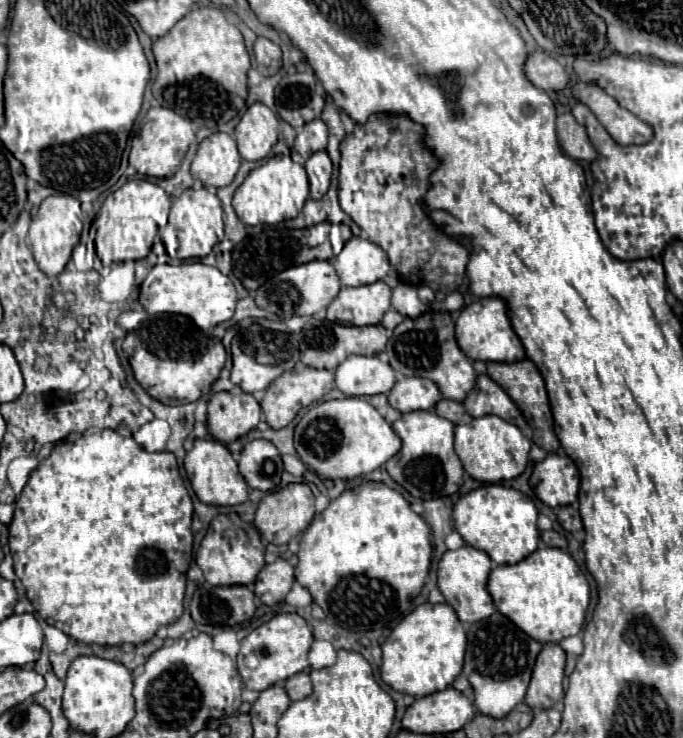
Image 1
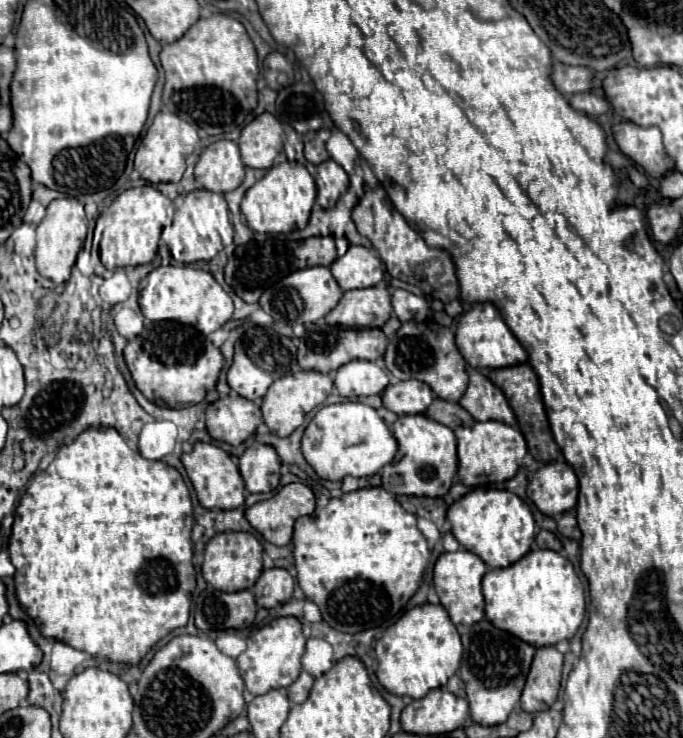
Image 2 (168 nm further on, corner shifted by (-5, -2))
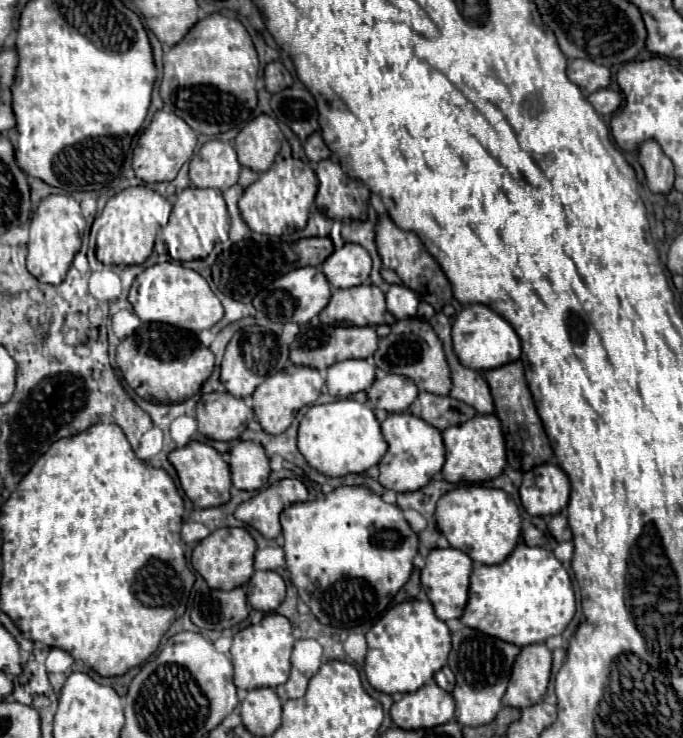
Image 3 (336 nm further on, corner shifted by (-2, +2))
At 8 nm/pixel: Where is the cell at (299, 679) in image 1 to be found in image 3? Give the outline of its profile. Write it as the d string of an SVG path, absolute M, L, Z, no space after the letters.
M291 670L291 676L289 676L289 680L285 682L285 684L281 684L281 686L277 686L277 694L279 694L279 698L285 702L285 700L291 700L291 698L303 698L303 694L305 694L305 690L307 690L307 678L299 672L299 670Z

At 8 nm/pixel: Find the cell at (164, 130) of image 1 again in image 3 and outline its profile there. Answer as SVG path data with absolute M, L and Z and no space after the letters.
M157 110L151 124L139 136L139 146L133 150L133 170L137 178L141 178L147 184L173 180L181 170L181 166L187 160L191 160L191 156L195 154L195 148L197 148L195 132L179 116Z

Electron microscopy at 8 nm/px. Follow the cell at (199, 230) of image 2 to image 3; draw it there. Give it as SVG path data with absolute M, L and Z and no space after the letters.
M195 186L185 188L177 196L177 202L173 204L167 226L161 230L161 238L169 250L169 256L179 262L207 258L207 254L212 252L213 246L217 242L217 232L215 232L217 212L225 212L225 210L227 210L227 206L225 206L225 200L219 190L201 190Z

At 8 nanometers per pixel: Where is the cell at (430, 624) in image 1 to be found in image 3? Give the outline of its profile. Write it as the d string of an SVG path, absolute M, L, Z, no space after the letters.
M411 600L393 606L367 634L367 656L365 656L365 674L369 678L369 684L385 694L405 694L405 692L415 692L423 684L431 682L435 672L439 672L447 664L447 656L451 652L451 632L443 620L439 620L433 612L431 602L421 602L421 600Z

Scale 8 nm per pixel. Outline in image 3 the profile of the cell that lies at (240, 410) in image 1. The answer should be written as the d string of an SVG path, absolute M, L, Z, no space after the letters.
M229 392L203 394L197 402L199 432L209 440L237 440L253 418L253 410Z

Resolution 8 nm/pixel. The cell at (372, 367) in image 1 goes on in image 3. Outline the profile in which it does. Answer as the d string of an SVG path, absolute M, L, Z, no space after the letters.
M343 360L327 370L327 388L329 394L335 398L349 398L361 390L367 392L373 386L373 382L375 382L375 366L369 364L367 360Z

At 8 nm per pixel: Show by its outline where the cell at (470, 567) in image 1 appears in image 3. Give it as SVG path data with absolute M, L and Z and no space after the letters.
M433 548L431 554L425 560L425 568L421 570L421 584L427 588L429 600L435 608L435 614L439 620L451 620L451 618L461 618L469 600L469 580L471 580L471 570L473 562L471 558L455 548Z

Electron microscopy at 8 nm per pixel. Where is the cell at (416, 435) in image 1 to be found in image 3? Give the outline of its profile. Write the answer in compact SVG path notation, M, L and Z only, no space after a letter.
M403 412L389 414L389 418L381 424L381 432L389 442L389 450L379 462L379 484L383 488L395 492L417 492L419 488L427 486L435 474L441 472L445 464L445 442L435 426L423 422L423 418L413 416L411 412Z

